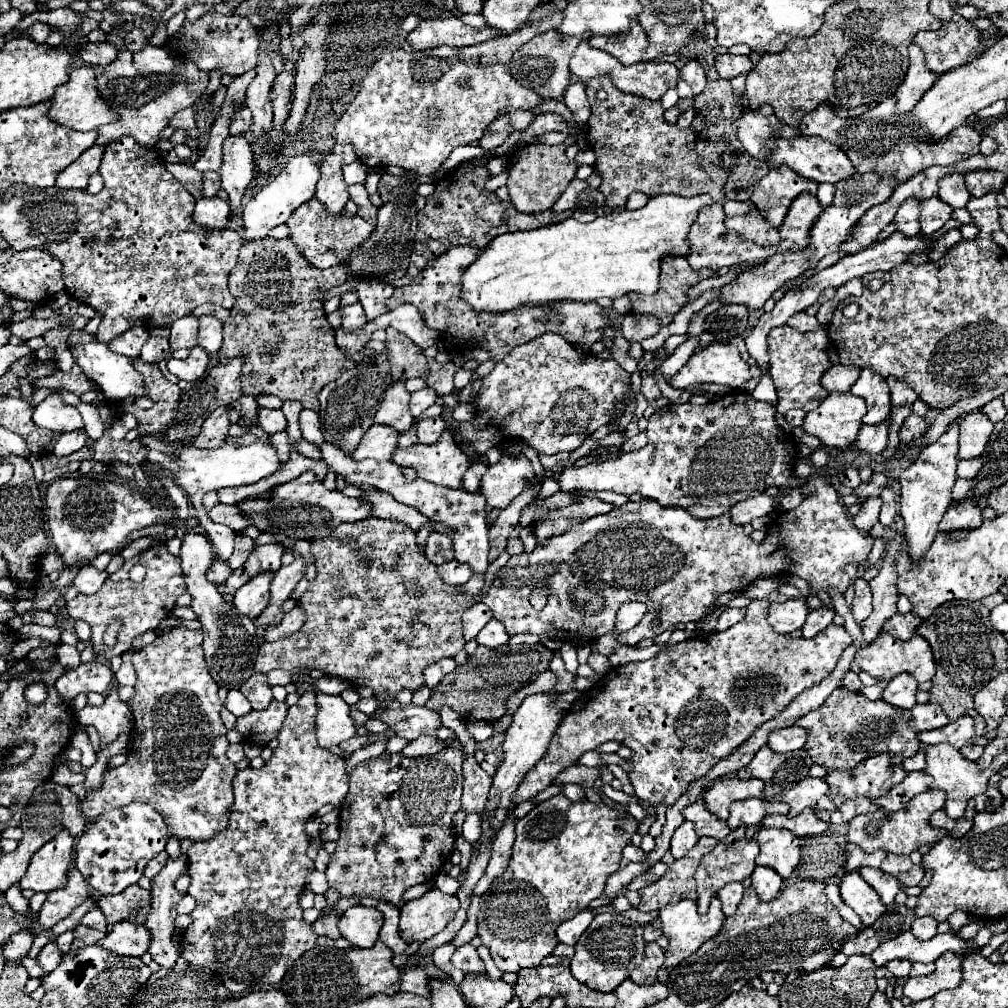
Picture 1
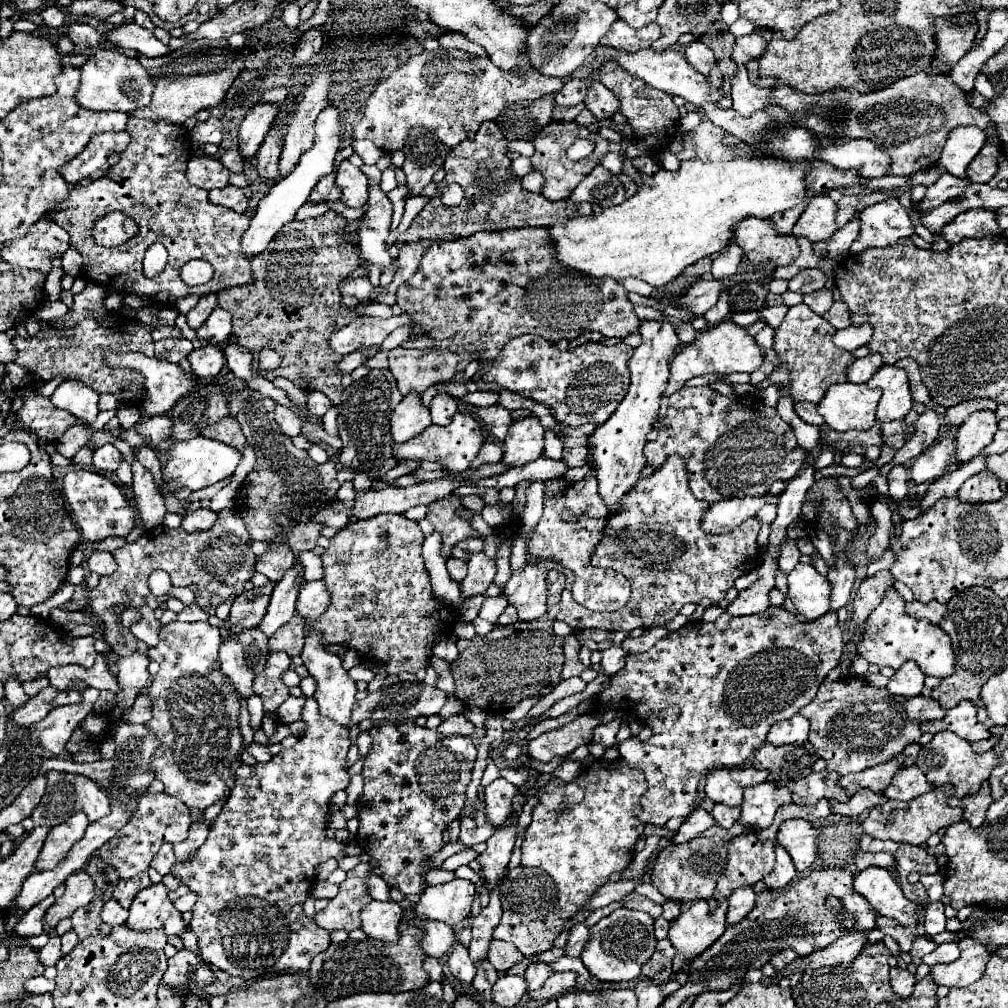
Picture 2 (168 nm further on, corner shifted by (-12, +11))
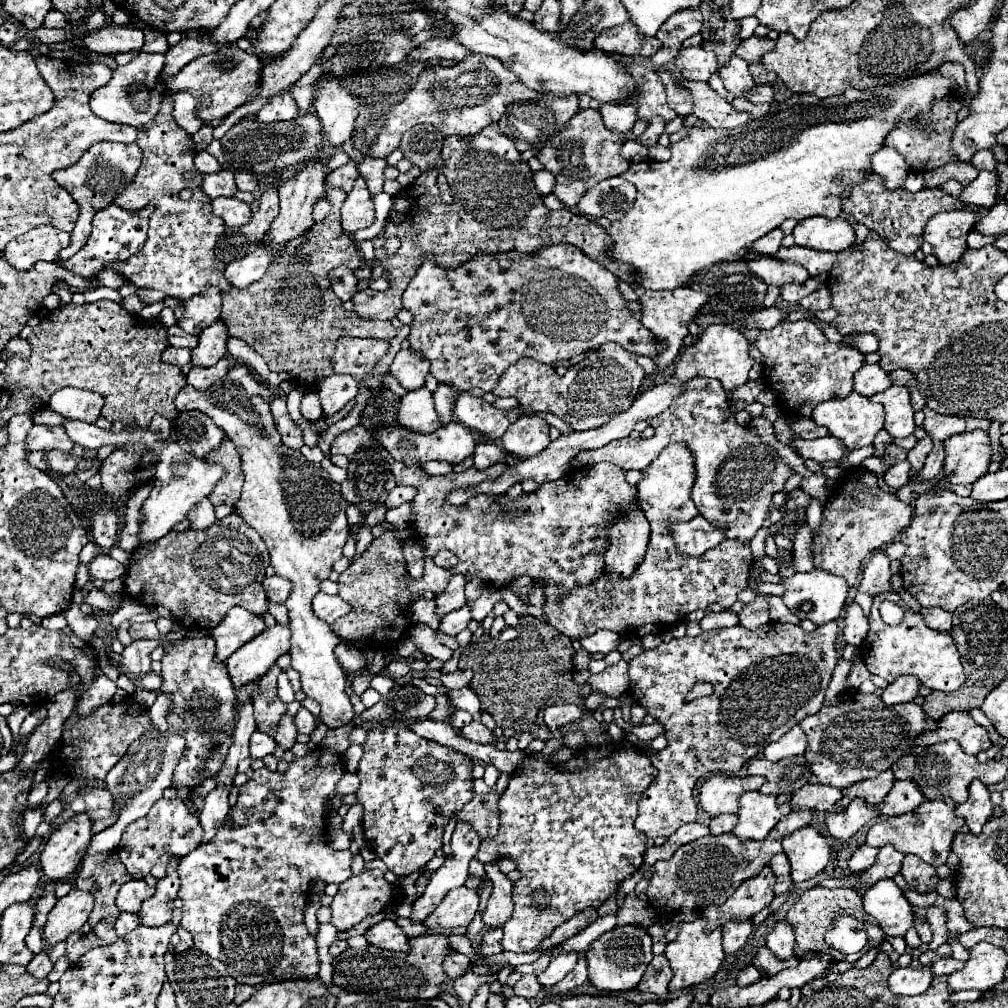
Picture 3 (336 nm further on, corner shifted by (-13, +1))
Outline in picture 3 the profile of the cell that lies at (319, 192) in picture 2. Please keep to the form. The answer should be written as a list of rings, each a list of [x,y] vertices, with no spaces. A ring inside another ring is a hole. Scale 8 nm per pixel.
[[[350,160],[346,166],[340,166],[336,168],[334,172],[330,172],[326,176],[326,184],[332,184],[332,186],[344,186],[344,190],[348,192],[352,186],[354,186],[354,180],[358,178],[358,166],[354,160]]]

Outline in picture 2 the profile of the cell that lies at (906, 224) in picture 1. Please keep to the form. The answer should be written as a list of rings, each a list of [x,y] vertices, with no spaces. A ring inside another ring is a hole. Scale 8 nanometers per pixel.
[[[945,172],[933,186],[927,188],[927,194],[925,194],[923,202],[921,202],[921,212],[933,210],[935,206],[959,196],[967,184],[971,184],[971,182],[969,180],[959,180],[959,178]]]

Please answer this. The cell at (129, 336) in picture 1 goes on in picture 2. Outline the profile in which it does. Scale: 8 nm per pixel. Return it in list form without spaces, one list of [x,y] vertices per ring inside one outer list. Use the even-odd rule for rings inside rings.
[[[159,326],[159,328],[151,330],[151,336],[155,342],[163,340],[163,338],[177,338],[177,336],[181,336],[181,330],[177,326]]]

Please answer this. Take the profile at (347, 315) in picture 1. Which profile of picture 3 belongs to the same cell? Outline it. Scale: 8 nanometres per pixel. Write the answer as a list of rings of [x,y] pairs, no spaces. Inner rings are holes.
[[[336,266],[336,268],[332,268],[332,272],[328,274],[328,278],[330,278],[330,284],[332,284],[334,294],[336,294],[342,302],[352,300],[352,296],[356,294],[356,284],[358,284],[358,280],[356,280],[356,276],[354,276],[354,272],[352,272],[350,268]]]

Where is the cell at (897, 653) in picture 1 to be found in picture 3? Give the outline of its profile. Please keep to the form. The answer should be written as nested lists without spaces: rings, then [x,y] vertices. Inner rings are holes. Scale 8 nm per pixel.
[[[896,592],[880,594],[874,598],[872,612],[870,612],[870,632],[864,640],[864,644],[860,646],[860,654],[862,654],[866,668],[872,674],[884,678],[886,682],[894,682],[902,674],[914,674],[920,680],[920,684],[928,686],[930,690],[954,692],[966,680],[966,674],[964,674],[964,668],[960,662],[960,654],[956,650],[952,634],[928,628],[924,624],[924,616],[920,616],[920,612],[912,612]],[[884,600],[892,600],[892,602],[902,604],[902,608],[904,608],[902,624],[892,628],[882,622],[878,608]]]

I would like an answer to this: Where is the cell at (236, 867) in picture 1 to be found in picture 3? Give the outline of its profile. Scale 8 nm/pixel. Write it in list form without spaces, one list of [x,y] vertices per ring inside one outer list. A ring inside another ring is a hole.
[[[318,748],[304,758],[290,764],[286,774],[270,772],[266,768],[254,770],[252,778],[240,788],[238,802],[230,808],[224,824],[216,836],[200,844],[188,856],[182,858],[180,892],[184,902],[180,926],[194,938],[194,946],[228,964],[232,976],[240,984],[264,986],[280,976],[316,976],[320,970],[316,940],[308,934],[304,924],[304,906],[308,888],[314,878],[324,882],[344,882],[352,876],[350,862],[354,854],[350,850],[336,852],[326,844],[326,802],[334,796],[336,782],[344,774],[344,762],[330,750]]]

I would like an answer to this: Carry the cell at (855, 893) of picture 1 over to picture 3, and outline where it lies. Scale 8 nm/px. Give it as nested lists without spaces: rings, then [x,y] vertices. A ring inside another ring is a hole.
[[[880,880],[864,892],[864,910],[876,918],[886,936],[904,936],[912,928],[912,908],[894,880]]]

